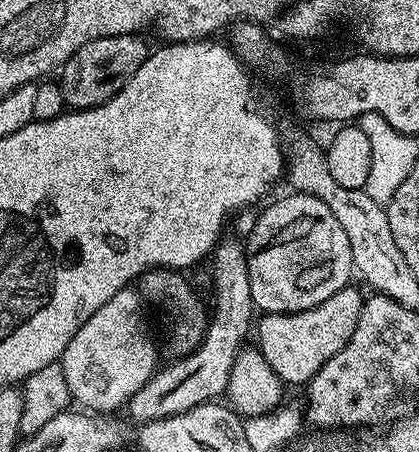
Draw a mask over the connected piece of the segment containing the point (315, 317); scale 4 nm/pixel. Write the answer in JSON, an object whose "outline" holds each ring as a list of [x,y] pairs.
{"outline":[[[347,287],[336,291],[324,303],[299,313],[262,313],[256,321],[256,348],[264,355],[264,359],[276,371],[276,375],[287,386],[305,386],[352,339],[352,331],[356,331],[356,323],[360,320],[360,311],[364,293],[355,287]]]}

